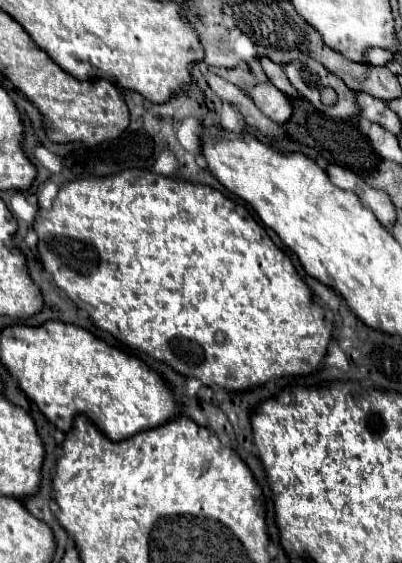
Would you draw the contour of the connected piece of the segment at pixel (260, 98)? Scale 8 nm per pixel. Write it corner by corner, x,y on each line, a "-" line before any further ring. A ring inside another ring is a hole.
271,82
255,84
251,90
247,90
247,94
257,104
257,108
277,124
285,124
293,114
289,98

